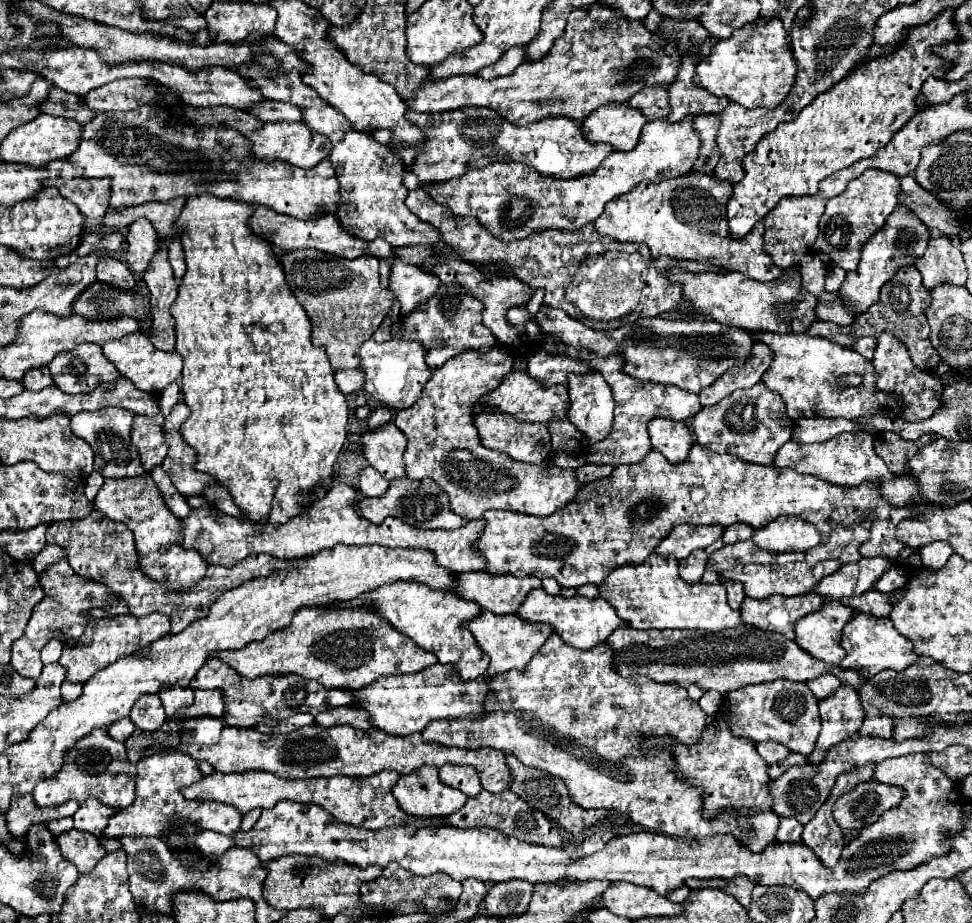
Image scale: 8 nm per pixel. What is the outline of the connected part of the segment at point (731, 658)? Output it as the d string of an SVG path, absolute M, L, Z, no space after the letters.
M746 626L742 632L686 632L686 630L632 630L618 628L608 636L608 646L614 650L614 670L622 676L644 674L650 680L662 684L678 684L688 688L696 684L702 690L716 690L722 696L738 690L746 684L760 684L778 678L808 682L824 672L832 672L842 684L854 688L860 686L860 674L854 670L840 670L828 666L808 652L798 648L796 642L784 638L778 632L764 632L754 626Z

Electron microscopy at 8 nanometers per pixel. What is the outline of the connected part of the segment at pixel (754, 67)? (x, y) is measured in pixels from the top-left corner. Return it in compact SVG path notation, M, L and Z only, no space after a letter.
M758 18L730 38L718 40L708 58L696 66L694 82L714 96L724 96L744 108L776 108L790 92L796 78L796 60L786 44L786 30L780 20Z

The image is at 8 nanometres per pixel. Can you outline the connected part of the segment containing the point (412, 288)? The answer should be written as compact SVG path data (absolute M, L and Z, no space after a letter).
M396 260L390 270L390 290L402 304L402 316L412 312L418 304L426 302L438 288L438 278L412 266L404 260Z

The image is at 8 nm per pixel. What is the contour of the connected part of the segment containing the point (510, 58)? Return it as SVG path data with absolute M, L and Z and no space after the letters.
M514 46L506 50L490 68L482 68L476 76L482 76L484 80L494 80L494 76L506 76L514 72L514 68L522 64L522 60L524 60L524 46Z

